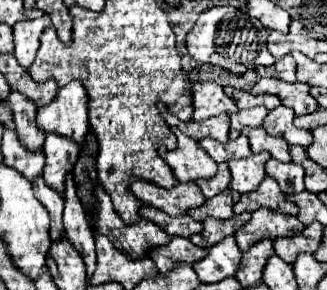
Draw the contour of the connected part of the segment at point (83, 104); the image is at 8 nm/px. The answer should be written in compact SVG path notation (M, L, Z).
M72 80L58 88L56 98L38 108L38 128L44 132L62 132L62 136L72 136L82 144L88 132L88 96L80 80Z

